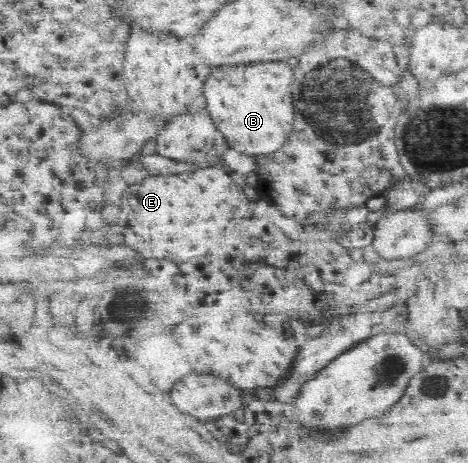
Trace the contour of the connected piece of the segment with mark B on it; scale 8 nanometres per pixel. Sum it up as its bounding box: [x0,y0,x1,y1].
[196,60,295,156]

